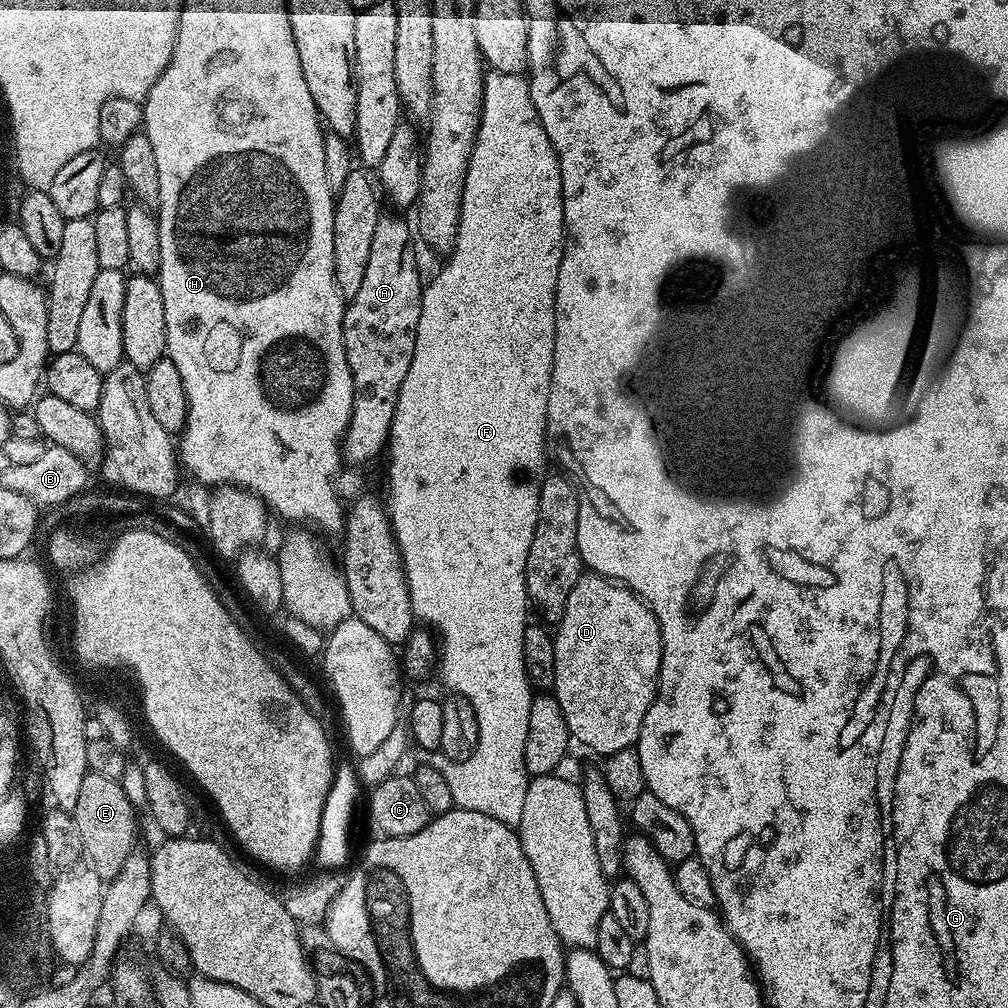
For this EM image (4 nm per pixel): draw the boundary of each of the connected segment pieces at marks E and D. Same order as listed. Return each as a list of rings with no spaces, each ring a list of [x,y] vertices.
[[[89,771],[82,778],[82,787],[78,790],[78,806],[70,814],[75,828],[85,848],[87,860],[94,862],[94,867],[104,882],[115,878],[126,858],[130,858],[136,844],[137,809],[126,798],[119,780],[111,780],[105,775]]]
[[[585,571],[574,582],[574,590],[570,590],[570,598],[566,598],[566,610],[562,614],[558,627],[554,632],[554,682],[551,691],[554,693],[558,706],[562,706],[562,718],[566,718],[568,735],[573,741],[585,744],[592,752],[597,752],[600,758],[614,754],[618,750],[633,747],[640,739],[642,722],[655,700],[660,683],[660,663],[662,662],[662,634],[656,621],[656,616],[648,608],[648,604],[640,596],[635,596],[625,584],[608,580],[597,572]]]

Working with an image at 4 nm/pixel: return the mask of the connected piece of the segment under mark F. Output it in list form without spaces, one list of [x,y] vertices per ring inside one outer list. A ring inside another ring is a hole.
[[[491,70],[484,73],[484,89],[482,90],[482,110],[480,111],[480,125],[476,141],[470,154],[470,162],[466,170],[466,182],[462,186],[462,202],[460,203],[460,217],[458,218],[458,230],[456,231],[456,241],[451,252],[447,253],[444,269],[433,278],[432,281],[425,283],[422,288],[422,306],[418,314],[418,334],[414,338],[414,358],[410,358],[410,370],[406,370],[406,378],[402,378],[402,386],[398,390],[398,400],[396,409],[390,426],[390,434],[386,445],[386,457],[388,456],[388,500],[386,499],[386,511],[388,521],[392,523],[392,533],[396,539],[396,545],[400,551],[400,561],[404,564],[404,574],[408,583],[408,593],[412,603],[412,615],[421,625],[427,626],[438,637],[438,676],[440,680],[449,688],[449,693],[463,698],[470,702],[474,714],[478,718],[478,742],[474,754],[465,760],[455,762],[440,762],[435,765],[438,774],[446,778],[446,786],[450,786],[452,803],[455,807],[474,810],[478,814],[486,814],[490,818],[498,818],[498,822],[518,826],[522,822],[522,806],[526,803],[526,790],[530,779],[528,771],[524,768],[524,747],[526,746],[526,730],[530,726],[530,706],[534,689],[528,682],[526,666],[522,658],[522,638],[524,629],[529,623],[530,601],[528,591],[526,590],[526,554],[530,554],[530,542],[534,542],[534,526],[538,522],[538,494],[540,493],[540,483],[543,482],[546,469],[544,469],[544,448],[546,452],[546,433],[548,431],[548,395],[550,394],[550,382],[552,381],[552,363],[554,362],[554,330],[556,329],[556,287],[558,286],[558,270],[562,266],[562,254],[564,253],[564,241],[566,233],[564,231],[564,203],[562,202],[562,174],[558,166],[558,158],[550,138],[546,138],[546,130],[542,130],[542,122],[538,118],[538,110],[534,110],[534,102],[530,98],[528,81],[521,74],[502,74]]]

